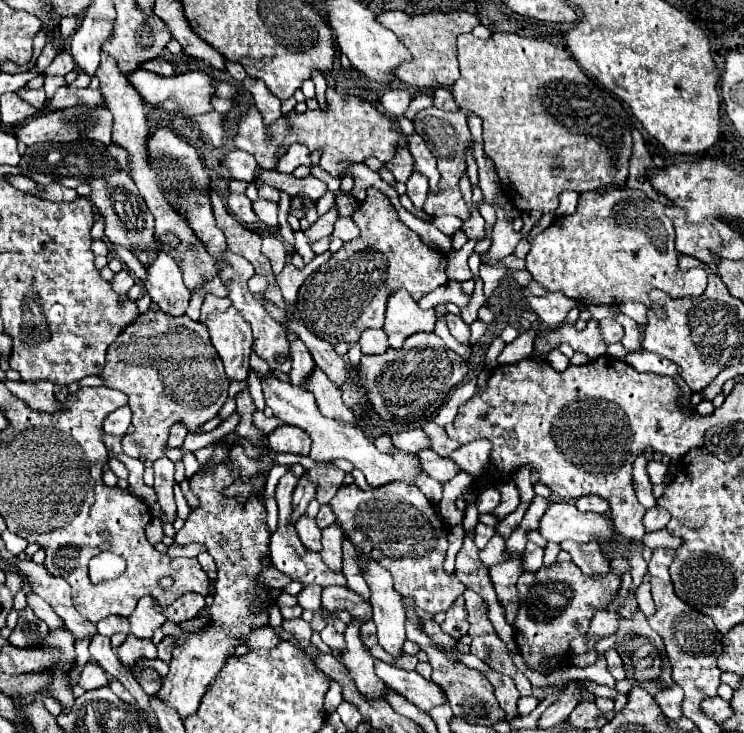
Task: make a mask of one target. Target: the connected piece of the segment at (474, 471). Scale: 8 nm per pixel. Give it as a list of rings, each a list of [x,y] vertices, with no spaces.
[[[474,440],[474,442],[464,444],[464,446],[460,446],[458,450],[454,450],[454,452],[450,454],[450,458],[454,460],[454,464],[456,464],[460,470],[464,470],[464,472],[472,474],[474,478],[478,478],[478,476],[482,476],[482,474],[486,472],[486,468],[488,468],[490,448],[492,448],[492,446],[490,446],[488,440]]]

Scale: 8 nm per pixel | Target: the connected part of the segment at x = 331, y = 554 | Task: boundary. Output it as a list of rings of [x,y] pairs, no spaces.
[[[336,524],[322,530],[322,560],[332,570],[342,568],[342,532]]]

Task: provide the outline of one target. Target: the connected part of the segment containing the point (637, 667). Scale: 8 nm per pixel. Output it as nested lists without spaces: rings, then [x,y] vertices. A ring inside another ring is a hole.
[[[634,612],[630,618],[618,618],[618,630],[616,630],[616,652],[620,654],[626,670],[626,678],[638,686],[644,686],[650,694],[656,690],[662,690],[670,684],[674,684],[670,676],[670,662],[664,650],[664,642],[658,632],[654,632],[642,612]]]

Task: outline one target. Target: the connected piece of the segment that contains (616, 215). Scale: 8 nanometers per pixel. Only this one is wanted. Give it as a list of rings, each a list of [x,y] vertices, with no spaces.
[[[610,188],[610,190],[602,190],[602,192],[598,192],[598,190],[596,190],[596,192],[582,192],[580,198],[578,198],[578,208],[576,208],[574,214],[554,218],[554,222],[552,222],[544,232],[540,232],[538,236],[534,236],[532,248],[530,248],[528,256],[526,256],[526,268],[528,268],[528,272],[534,276],[534,280],[544,286],[546,292],[562,292],[562,294],[566,294],[568,298],[572,298],[572,300],[576,300],[576,302],[584,302],[584,304],[642,302],[646,308],[650,308],[650,296],[648,296],[648,294],[650,294],[652,290],[662,290],[662,292],[670,294],[670,298],[686,298],[686,296],[698,298],[698,296],[702,296],[704,290],[706,290],[706,270],[704,270],[704,268],[692,268],[690,272],[682,272],[682,270],[678,268],[678,256],[680,256],[680,254],[678,254],[676,248],[674,248],[674,236],[676,236],[676,234],[674,234],[672,222],[670,222],[670,218],[664,214],[664,204],[650,200],[642,190],[630,190],[630,188],[626,188],[626,190],[614,190],[614,188]]]

